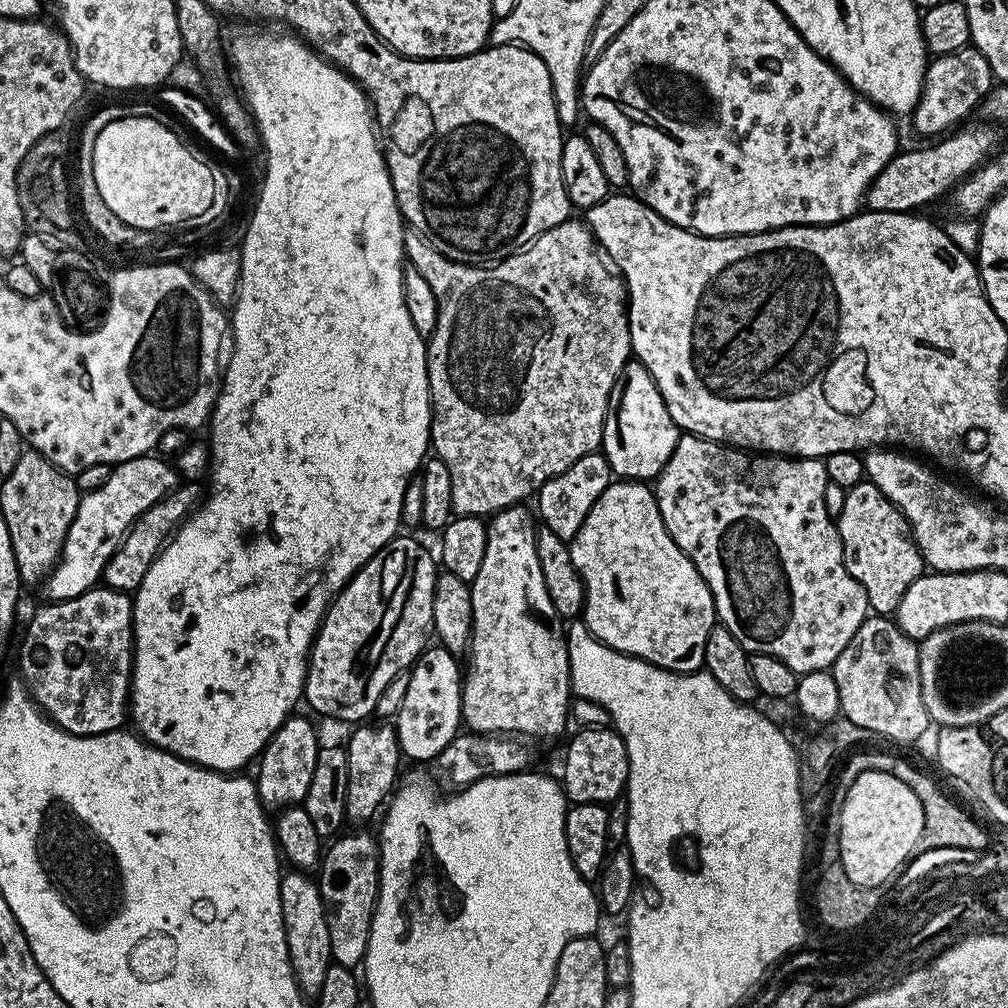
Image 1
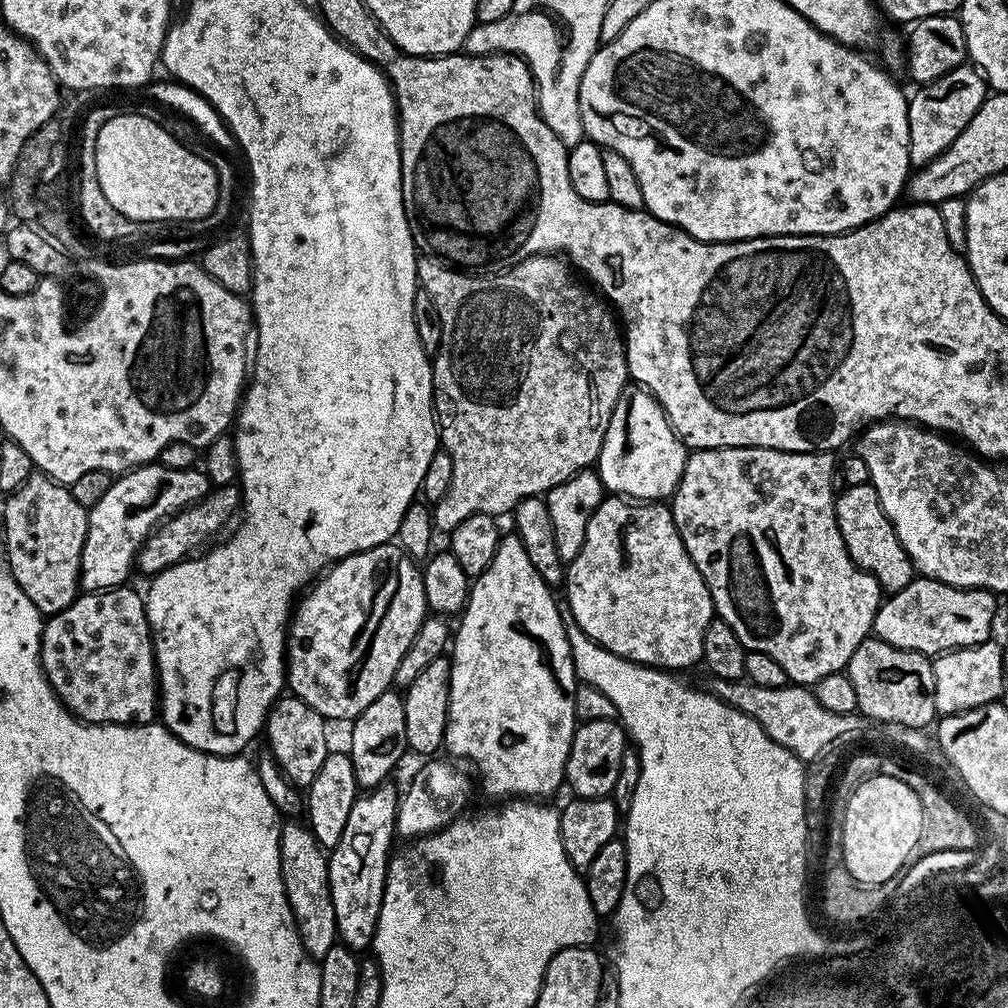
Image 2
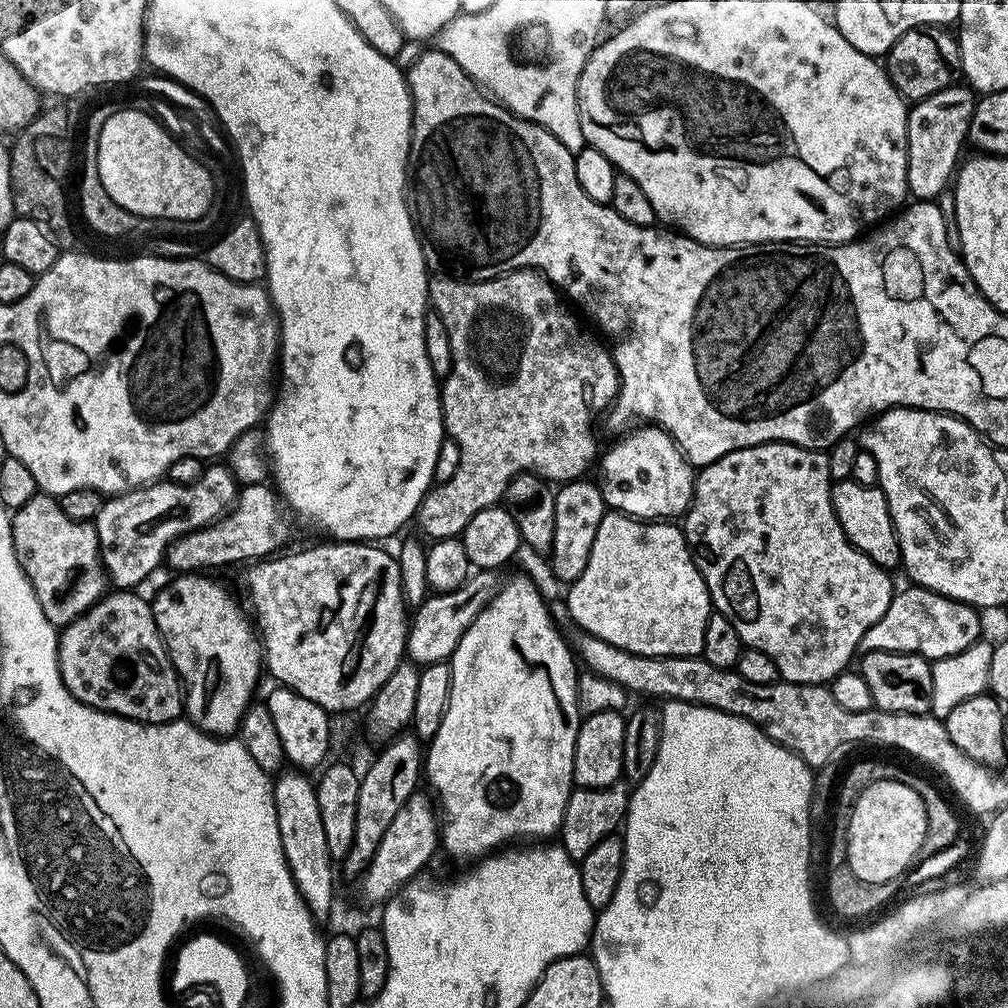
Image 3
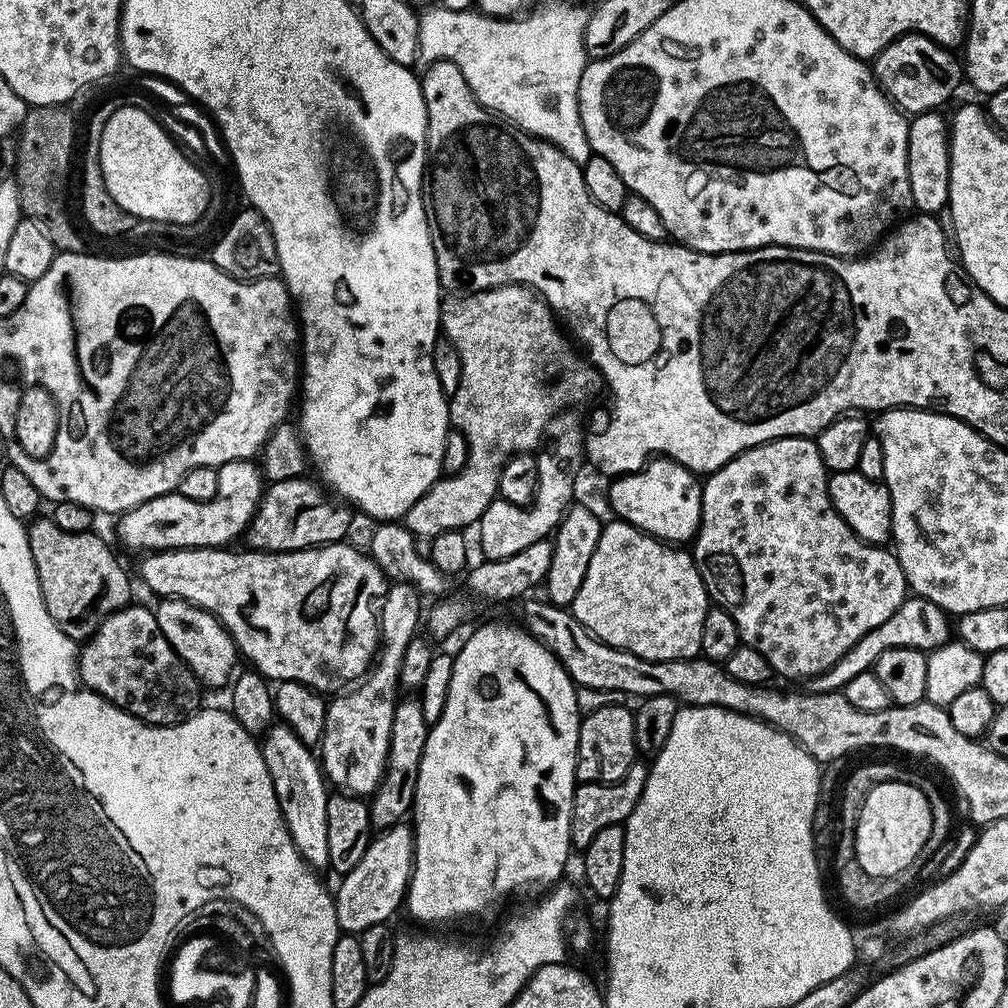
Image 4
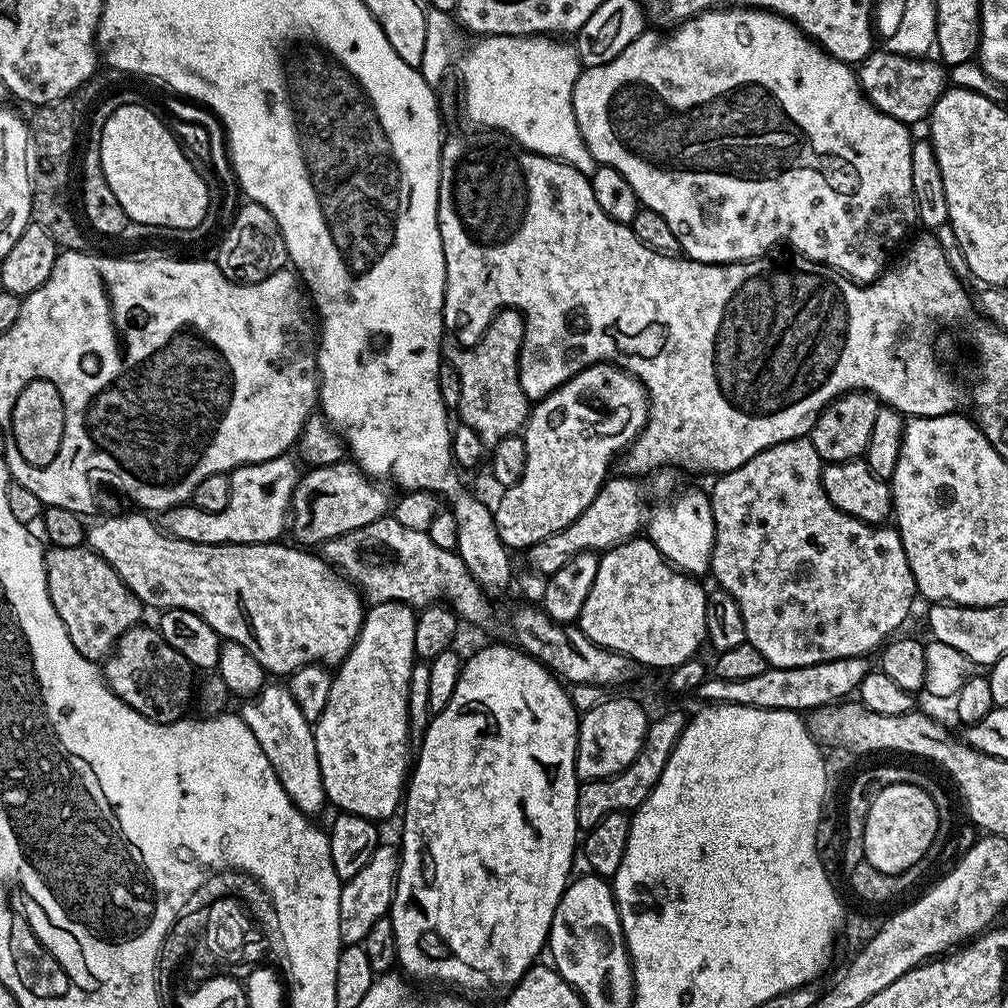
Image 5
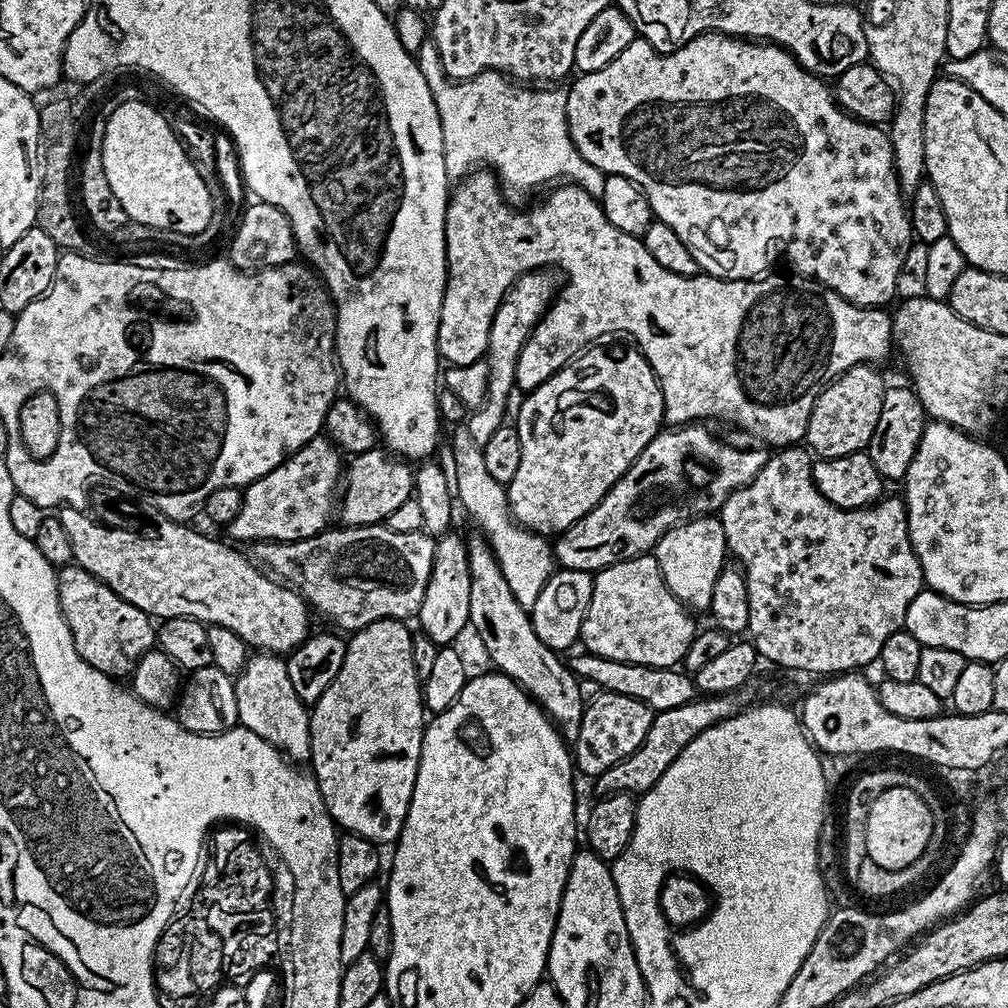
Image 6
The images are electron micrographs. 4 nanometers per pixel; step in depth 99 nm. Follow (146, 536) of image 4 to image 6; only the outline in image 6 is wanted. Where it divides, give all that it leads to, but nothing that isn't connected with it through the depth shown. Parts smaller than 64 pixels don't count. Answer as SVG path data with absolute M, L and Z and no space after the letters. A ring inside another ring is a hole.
M315 436L306 446L292 453L270 474L262 474L243 489L244 497L238 518L226 526L226 532L236 540L262 540L286 544L289 540L305 540L317 536L329 527L342 484L342 453L331 440Z

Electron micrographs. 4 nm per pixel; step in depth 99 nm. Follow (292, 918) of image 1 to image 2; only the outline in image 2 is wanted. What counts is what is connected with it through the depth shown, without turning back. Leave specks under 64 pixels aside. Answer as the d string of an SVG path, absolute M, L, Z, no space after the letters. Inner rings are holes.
M288 822L281 827L280 873L286 898L290 902L290 910L296 919L296 929L302 938L302 946L313 960L319 962L329 952L330 946L337 944L338 937L334 902L330 902L328 857L307 823Z

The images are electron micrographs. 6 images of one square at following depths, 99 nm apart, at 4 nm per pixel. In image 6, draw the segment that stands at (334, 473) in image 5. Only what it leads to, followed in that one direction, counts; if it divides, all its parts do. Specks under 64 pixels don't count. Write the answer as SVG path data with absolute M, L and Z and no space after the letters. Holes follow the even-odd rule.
M377 446L368 452L358 452L351 457L352 465L347 465L346 475L342 480L342 495L338 500L338 520L345 528L361 528L371 524L383 524L402 506L402 502L413 499L414 468L407 459L401 458L383 447Z

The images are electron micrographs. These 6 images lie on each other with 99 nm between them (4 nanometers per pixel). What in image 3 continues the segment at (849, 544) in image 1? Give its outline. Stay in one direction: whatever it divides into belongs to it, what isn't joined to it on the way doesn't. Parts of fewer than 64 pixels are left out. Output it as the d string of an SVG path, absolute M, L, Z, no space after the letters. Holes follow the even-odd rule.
M851 478L835 481L832 486L832 505L846 538L854 547L862 550L866 558L889 570L901 563L900 543L890 518L888 499L880 487L862 486L862 482Z

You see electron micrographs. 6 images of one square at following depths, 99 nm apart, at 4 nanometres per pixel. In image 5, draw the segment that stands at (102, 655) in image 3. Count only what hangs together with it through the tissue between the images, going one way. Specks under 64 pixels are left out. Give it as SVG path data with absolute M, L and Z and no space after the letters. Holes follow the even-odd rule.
M137 626L126 630L118 638L116 647L102 664L104 681L130 710L138 710L146 718L159 724L173 724L175 720L185 719L184 712L194 700L194 666L185 656L178 654L170 642L155 627Z

